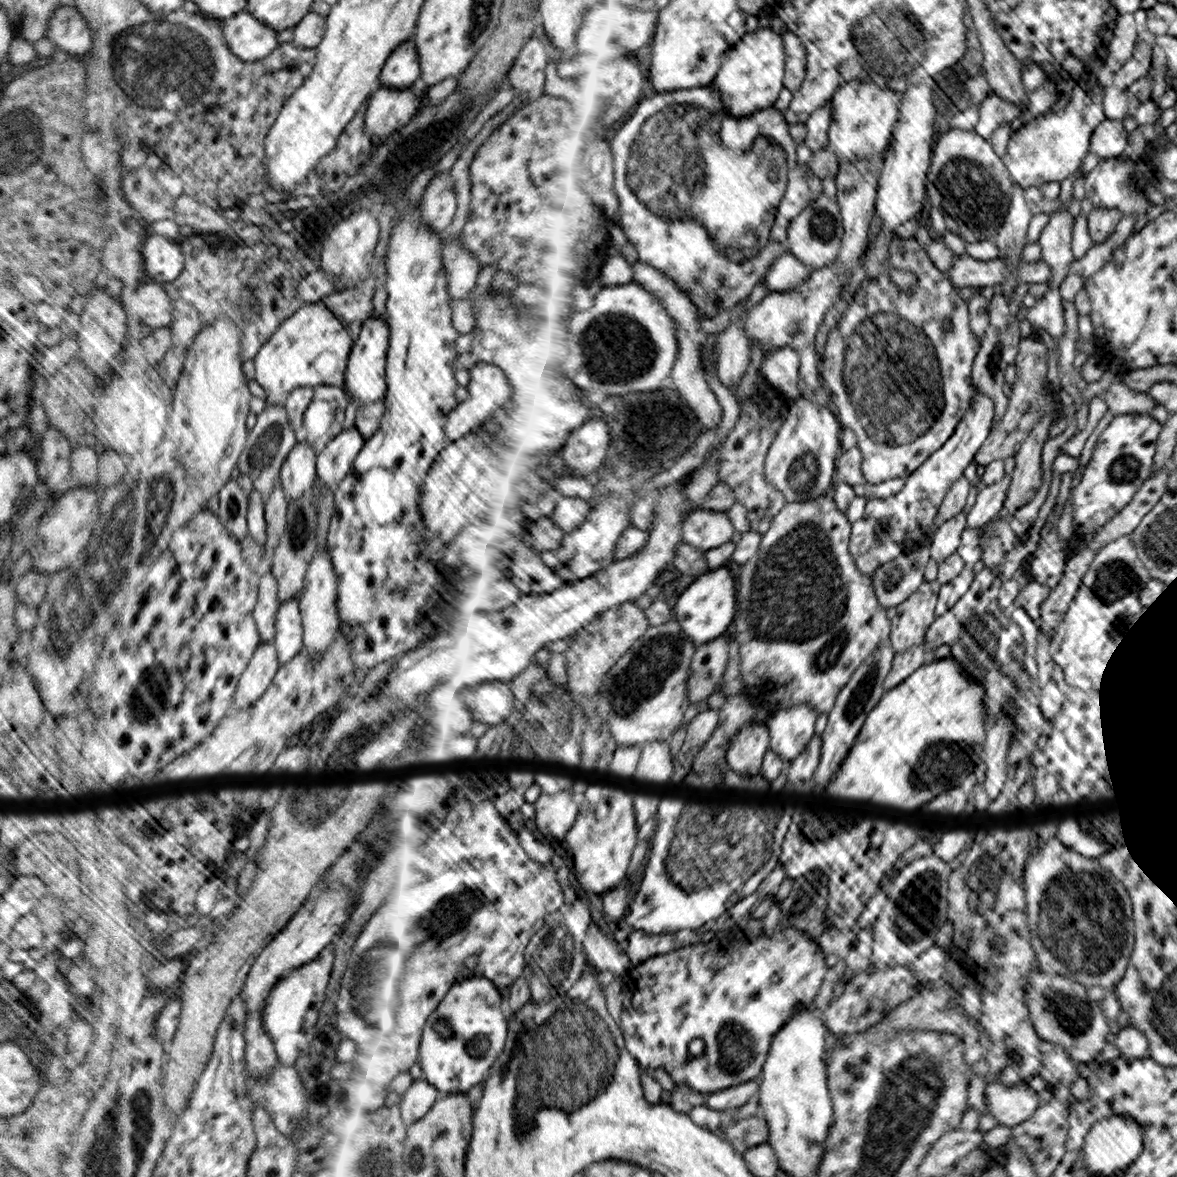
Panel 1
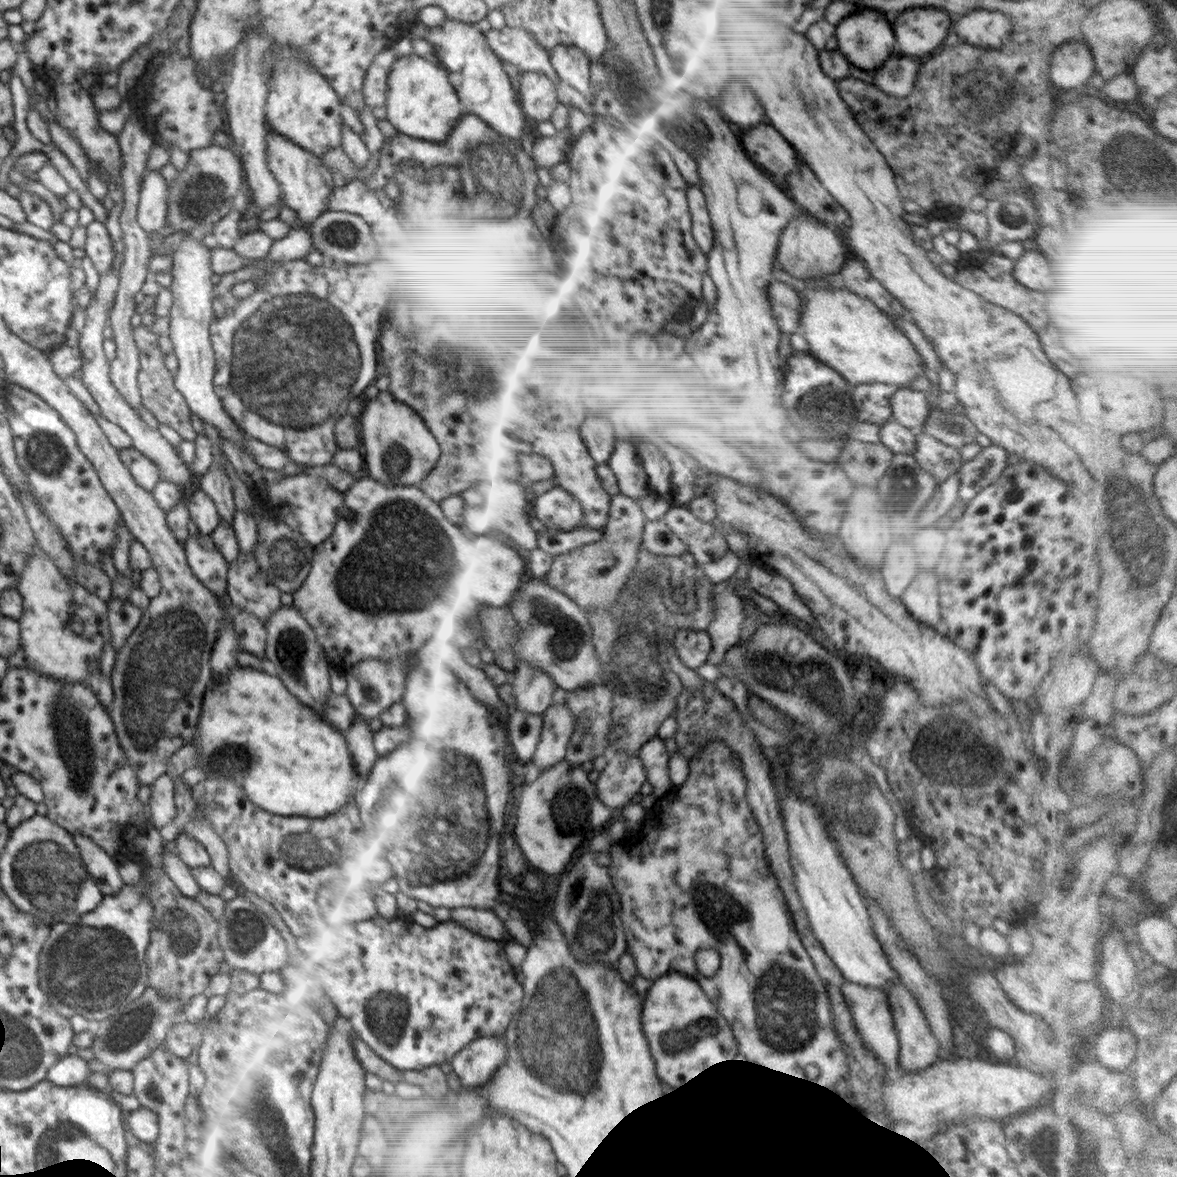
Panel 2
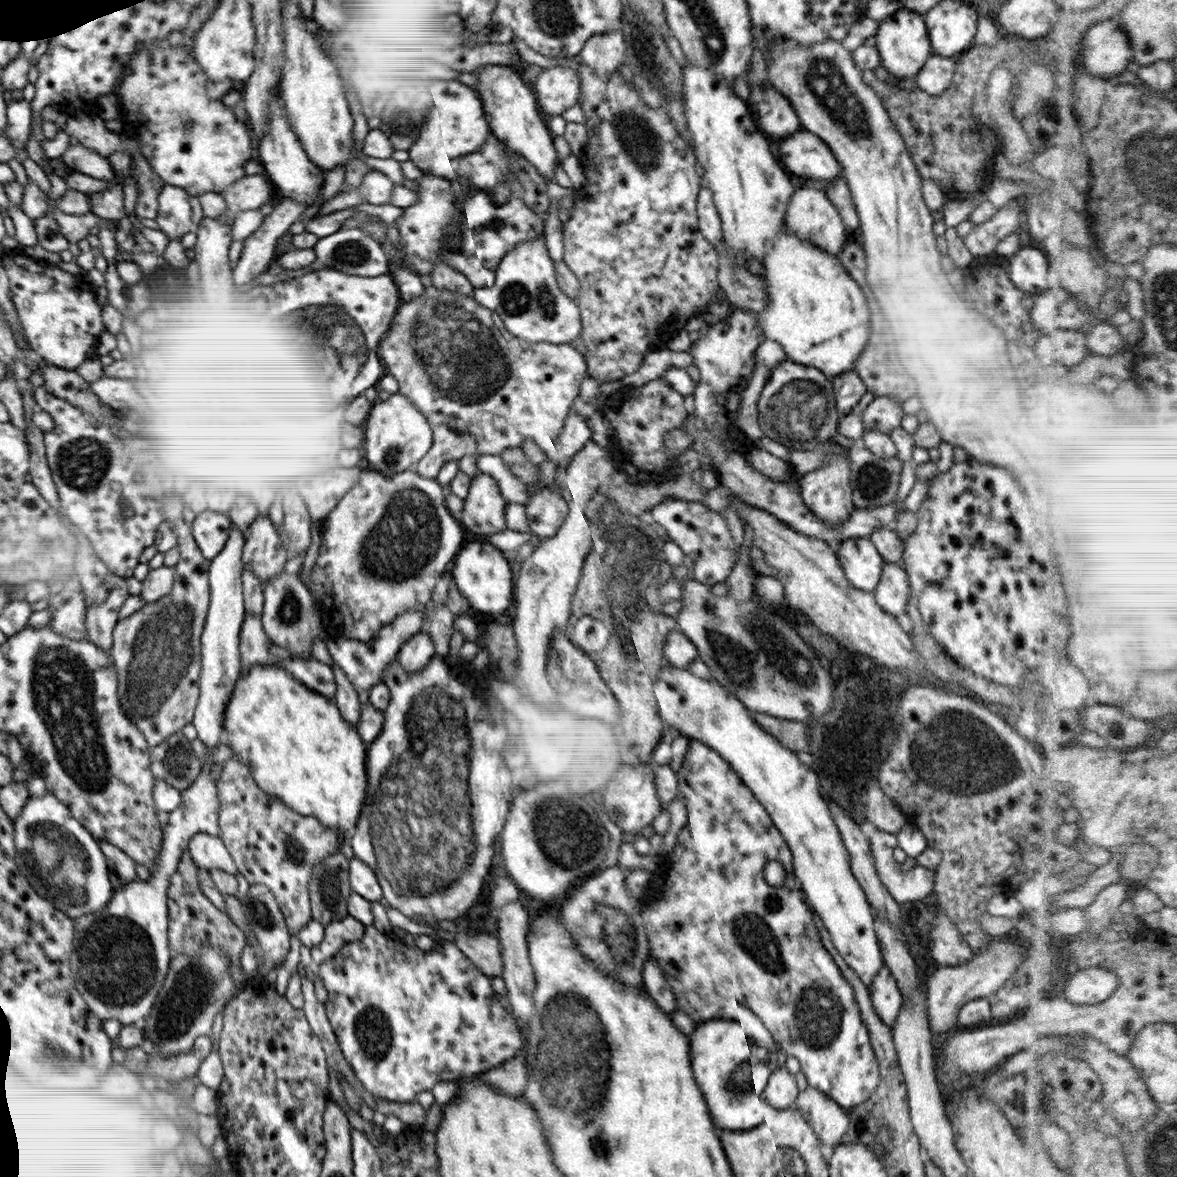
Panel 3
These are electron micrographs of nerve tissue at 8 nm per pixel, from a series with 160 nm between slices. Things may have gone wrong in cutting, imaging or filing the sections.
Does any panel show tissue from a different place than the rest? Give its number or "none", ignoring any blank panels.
none

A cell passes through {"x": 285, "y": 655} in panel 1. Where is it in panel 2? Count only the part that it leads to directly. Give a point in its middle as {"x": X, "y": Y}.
{"x": 899, "y": 568}

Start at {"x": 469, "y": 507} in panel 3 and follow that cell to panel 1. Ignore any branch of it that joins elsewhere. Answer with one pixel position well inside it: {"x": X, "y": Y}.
{"x": 708, "y": 529}

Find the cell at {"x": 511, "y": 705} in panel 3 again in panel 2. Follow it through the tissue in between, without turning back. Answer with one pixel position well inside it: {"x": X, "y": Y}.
{"x": 559, "y": 725}

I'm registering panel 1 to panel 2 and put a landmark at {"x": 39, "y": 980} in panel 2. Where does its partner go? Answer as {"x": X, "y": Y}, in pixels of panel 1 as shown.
{"x": 1135, "y": 934}

